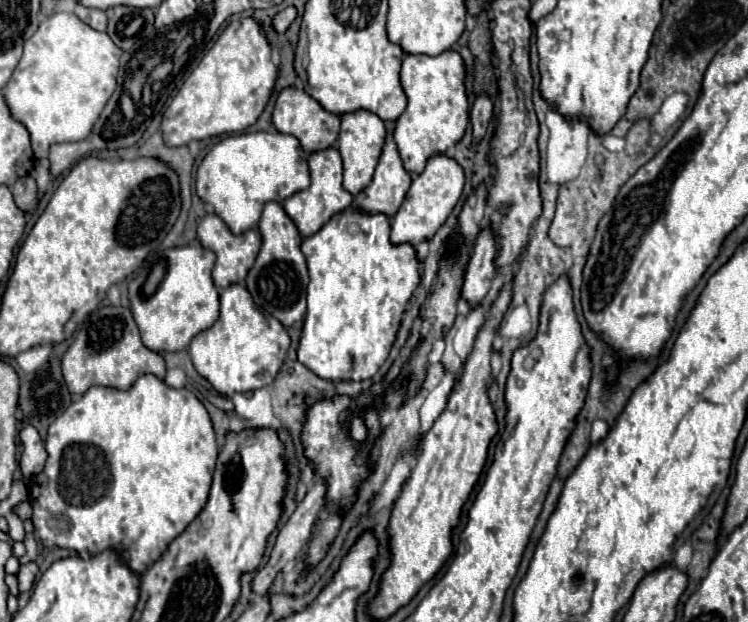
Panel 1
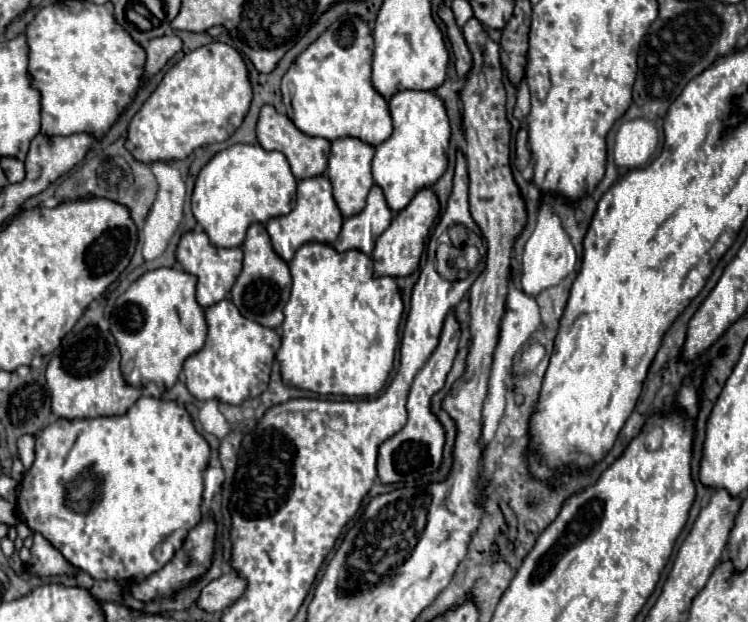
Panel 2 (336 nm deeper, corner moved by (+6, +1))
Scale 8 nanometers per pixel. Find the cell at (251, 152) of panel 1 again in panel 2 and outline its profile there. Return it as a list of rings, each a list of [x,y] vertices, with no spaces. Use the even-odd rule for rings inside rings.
[[[231,145],[211,157],[195,179],[191,209],[215,247],[241,247],[251,223],[267,223],[271,217],[293,209],[297,179],[281,151],[265,151],[261,145]]]

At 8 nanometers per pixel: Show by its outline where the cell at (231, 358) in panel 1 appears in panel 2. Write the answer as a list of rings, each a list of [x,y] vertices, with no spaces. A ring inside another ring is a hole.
[[[223,299],[205,309],[207,319],[207,341],[201,351],[187,357],[183,365],[183,373],[187,379],[187,389],[199,401],[219,399],[223,403],[239,405],[249,397],[261,395],[269,385],[271,365],[275,361],[275,353],[281,345],[281,337],[275,329],[261,327],[251,319],[245,319],[231,299]]]

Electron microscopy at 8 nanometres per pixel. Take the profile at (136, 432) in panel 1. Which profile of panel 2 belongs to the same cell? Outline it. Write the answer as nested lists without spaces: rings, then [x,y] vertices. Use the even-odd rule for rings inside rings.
[[[141,395],[137,403],[123,415],[113,417],[95,417],[95,419],[57,419],[51,425],[47,425],[41,433],[35,435],[35,463],[25,473],[25,481],[19,483],[19,497],[17,497],[17,511],[19,517],[27,521],[29,529],[33,533],[41,533],[57,551],[63,553],[63,557],[77,569],[87,571],[93,579],[117,579],[117,581],[129,581],[139,583],[147,579],[151,573],[159,571],[173,553],[181,547],[185,541],[189,529],[193,529],[201,519],[201,493],[203,493],[203,473],[209,463],[209,443],[195,431],[195,425],[191,421],[191,415],[185,407],[181,407],[177,401],[163,401],[155,397]]]

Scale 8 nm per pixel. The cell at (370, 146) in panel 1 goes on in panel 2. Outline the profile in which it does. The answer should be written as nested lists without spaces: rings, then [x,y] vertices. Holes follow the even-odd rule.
[[[341,137],[331,143],[331,155],[329,155],[329,179],[333,183],[333,197],[345,217],[355,215],[365,207],[365,199],[369,189],[373,187],[373,175],[371,175],[371,159],[373,159],[373,147],[357,137]]]

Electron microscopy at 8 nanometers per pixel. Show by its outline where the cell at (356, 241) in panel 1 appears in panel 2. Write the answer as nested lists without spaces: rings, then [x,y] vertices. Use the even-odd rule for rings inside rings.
[[[305,243],[297,249],[295,257],[289,263],[291,275],[293,275],[293,287],[291,287],[291,297],[285,305],[285,321],[283,321],[283,335],[281,335],[281,347],[277,351],[277,359],[281,361],[281,375],[283,375],[283,383],[285,385],[293,385],[299,389],[307,389],[313,393],[321,393],[321,395],[347,395],[347,397],[371,397],[377,395],[385,381],[387,375],[393,367],[393,359],[395,359],[395,349],[399,345],[399,323],[401,323],[401,315],[403,315],[403,301],[401,301],[401,293],[397,287],[397,279],[395,277],[375,277],[373,273],[373,259],[369,255],[365,255],[363,251],[351,249],[345,253],[335,251],[329,243]]]

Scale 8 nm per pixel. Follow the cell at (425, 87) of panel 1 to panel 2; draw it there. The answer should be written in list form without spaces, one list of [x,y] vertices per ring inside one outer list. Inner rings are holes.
[[[399,91],[389,99],[389,111],[393,117],[393,133],[375,147],[373,181],[383,189],[391,211],[401,211],[419,189],[431,187],[445,173],[451,125],[445,103],[435,91]]]

